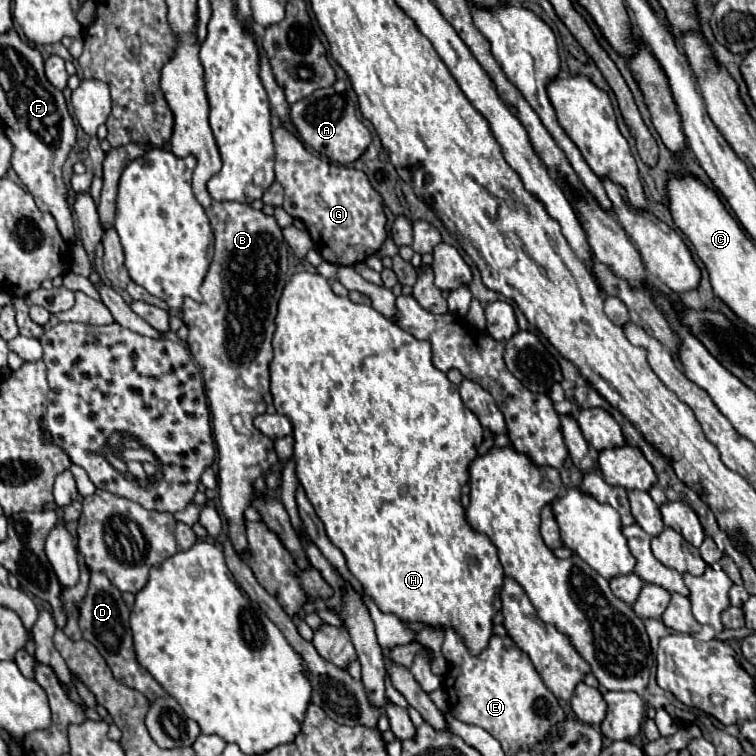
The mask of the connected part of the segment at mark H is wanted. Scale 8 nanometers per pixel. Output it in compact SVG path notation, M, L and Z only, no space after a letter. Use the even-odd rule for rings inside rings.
M295 273L283 289L277 311L277 331L273 335L275 357L271 361L271 393L273 405L281 415L293 419L293 459L297 465L297 477L303 485L317 517L323 521L329 541L339 547L345 555L347 569L363 585L365 595L381 609L397 615L405 623L423 623L431 627L453 627L465 641L471 655L479 655L493 635L493 615L501 611L501 587L503 587L503 567L497 559L497 549L487 535L473 531L465 519L465 509L461 505L461 487L469 481L469 465L477 457L477 447L483 441L483 427L479 419L465 409L457 387L447 379L443 371L437 371L431 363L429 341L419 341L407 331L401 331L395 321L383 317L369 305L351 303L349 297L337 297L331 285L319 273Z

